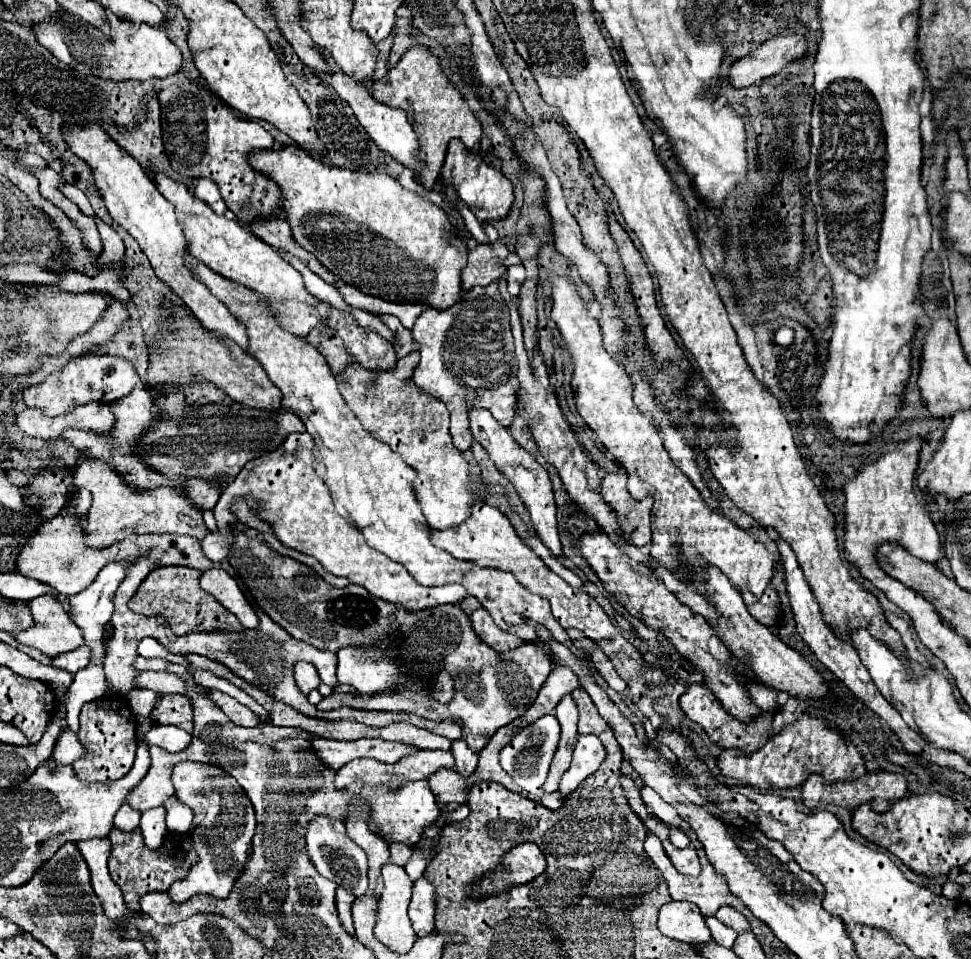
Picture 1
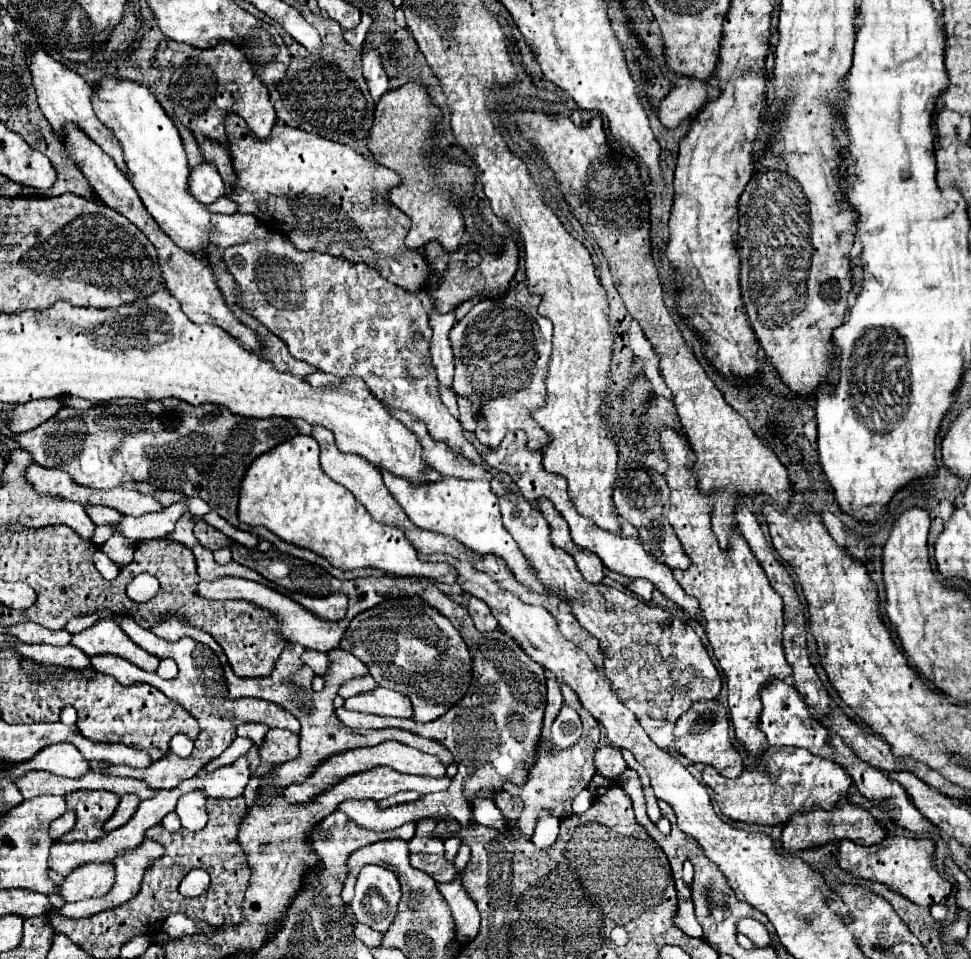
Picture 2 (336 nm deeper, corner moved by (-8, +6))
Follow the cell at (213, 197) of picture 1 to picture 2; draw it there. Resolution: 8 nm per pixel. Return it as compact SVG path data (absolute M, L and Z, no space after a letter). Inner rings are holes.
M202 163L192 169L190 173L190 193L200 201L200 203L214 203L220 199L226 189L222 183L222 177L218 175L216 167L210 167L210 163Z

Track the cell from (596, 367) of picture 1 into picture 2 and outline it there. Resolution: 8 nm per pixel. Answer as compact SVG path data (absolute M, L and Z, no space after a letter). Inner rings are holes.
M660 425L658 443L668 461L664 477L670 487L670 499L662 513L674 527L684 553L692 561L688 569L672 573L686 595L696 597L700 603L708 641L728 681L728 709L736 737L746 751L756 757L766 749L766 737L758 729L758 715L762 711L760 689L768 679L786 679L792 675L792 667L782 651L782 597L770 587L766 573L736 527L728 537L728 549L720 549L710 527L712 503L698 493L692 475L692 449L686 439L672 427Z

